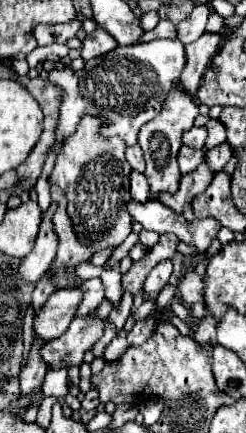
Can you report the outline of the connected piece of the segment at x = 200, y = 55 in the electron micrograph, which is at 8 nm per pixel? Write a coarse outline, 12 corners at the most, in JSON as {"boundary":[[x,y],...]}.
{"boundary":[[204,33],[186,45],[180,87],[198,91],[222,35]]}

